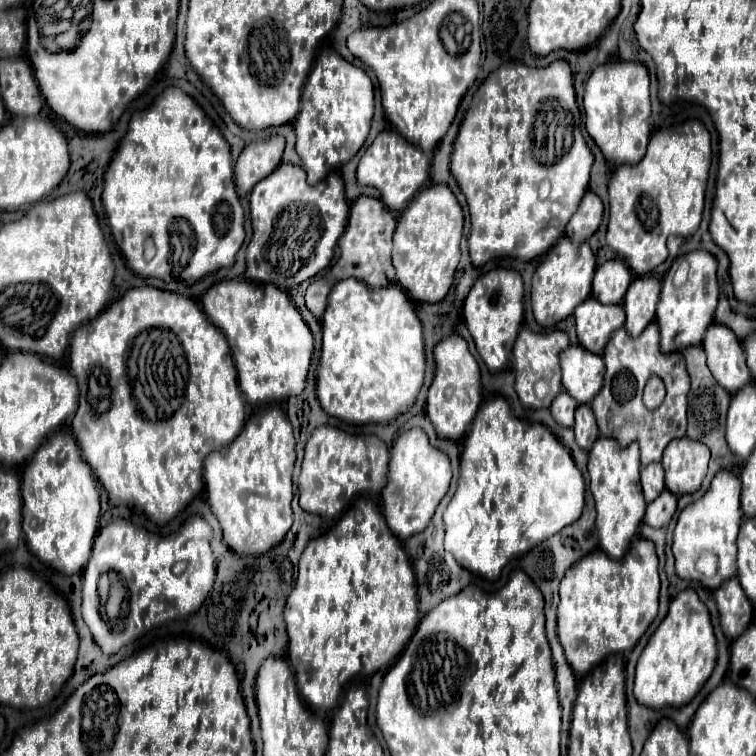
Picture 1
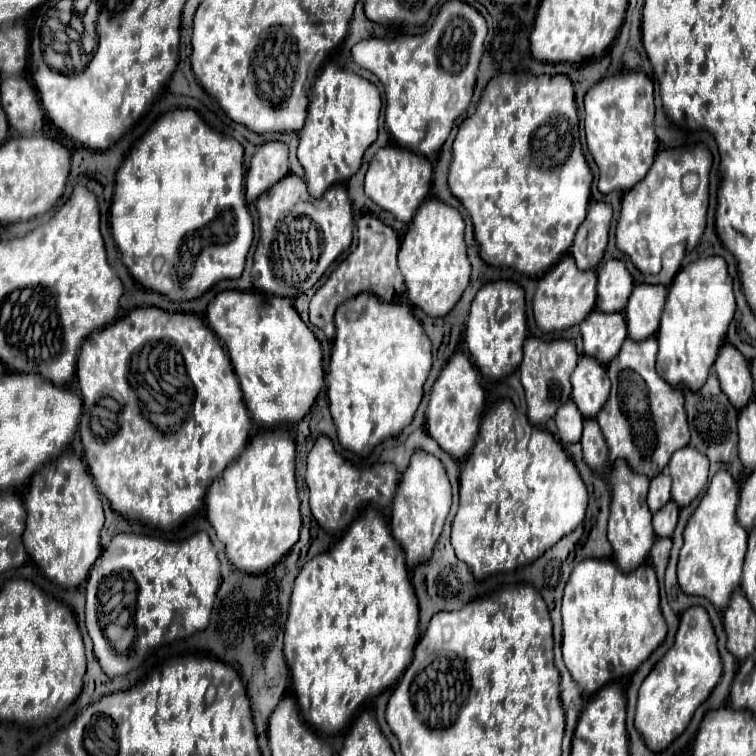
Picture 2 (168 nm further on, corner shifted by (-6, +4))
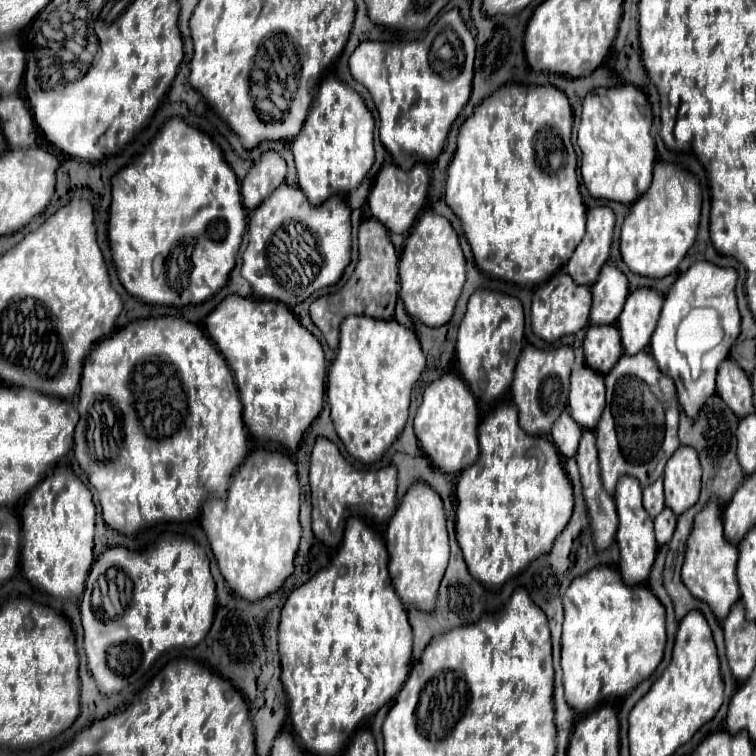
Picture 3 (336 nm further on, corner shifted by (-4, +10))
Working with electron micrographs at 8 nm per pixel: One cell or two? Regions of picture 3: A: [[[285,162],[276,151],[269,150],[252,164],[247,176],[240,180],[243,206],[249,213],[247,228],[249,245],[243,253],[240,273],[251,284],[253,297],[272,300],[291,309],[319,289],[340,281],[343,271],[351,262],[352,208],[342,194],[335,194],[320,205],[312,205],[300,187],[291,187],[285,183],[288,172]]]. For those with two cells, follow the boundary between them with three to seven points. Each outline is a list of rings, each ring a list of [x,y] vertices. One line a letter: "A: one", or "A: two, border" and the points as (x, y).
A: two, border (284, 182), (267, 197), (249, 213)

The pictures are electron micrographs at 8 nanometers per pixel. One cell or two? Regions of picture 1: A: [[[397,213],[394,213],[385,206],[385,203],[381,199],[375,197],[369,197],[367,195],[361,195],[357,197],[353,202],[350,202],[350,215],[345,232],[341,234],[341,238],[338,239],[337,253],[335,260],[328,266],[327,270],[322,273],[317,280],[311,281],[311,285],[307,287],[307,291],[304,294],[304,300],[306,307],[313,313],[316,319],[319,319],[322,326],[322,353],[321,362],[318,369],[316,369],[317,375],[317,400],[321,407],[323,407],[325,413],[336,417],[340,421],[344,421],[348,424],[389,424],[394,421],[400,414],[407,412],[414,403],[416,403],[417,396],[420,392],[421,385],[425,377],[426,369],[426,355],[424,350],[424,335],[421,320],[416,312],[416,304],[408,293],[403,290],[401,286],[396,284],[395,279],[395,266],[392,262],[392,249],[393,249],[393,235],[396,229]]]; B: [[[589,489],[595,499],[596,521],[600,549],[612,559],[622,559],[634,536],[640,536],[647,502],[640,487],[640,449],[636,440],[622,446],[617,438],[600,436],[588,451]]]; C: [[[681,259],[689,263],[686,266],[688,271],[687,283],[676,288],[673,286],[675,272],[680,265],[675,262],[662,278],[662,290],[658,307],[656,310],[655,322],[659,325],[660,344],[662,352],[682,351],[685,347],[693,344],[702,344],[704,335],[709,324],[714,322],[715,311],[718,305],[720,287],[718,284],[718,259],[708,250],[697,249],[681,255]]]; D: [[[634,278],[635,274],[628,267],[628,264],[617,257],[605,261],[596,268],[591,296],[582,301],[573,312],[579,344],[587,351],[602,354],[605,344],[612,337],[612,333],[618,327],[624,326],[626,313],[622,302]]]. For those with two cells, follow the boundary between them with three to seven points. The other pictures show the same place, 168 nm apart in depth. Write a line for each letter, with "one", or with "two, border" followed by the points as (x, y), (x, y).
A: two, border (395, 282), (371, 286), (355, 276), (341, 278), (328, 292), (326, 307), (320, 319)
B: one
C: one
D: two, border (591, 296), (594, 296), (603, 303), (621, 304)

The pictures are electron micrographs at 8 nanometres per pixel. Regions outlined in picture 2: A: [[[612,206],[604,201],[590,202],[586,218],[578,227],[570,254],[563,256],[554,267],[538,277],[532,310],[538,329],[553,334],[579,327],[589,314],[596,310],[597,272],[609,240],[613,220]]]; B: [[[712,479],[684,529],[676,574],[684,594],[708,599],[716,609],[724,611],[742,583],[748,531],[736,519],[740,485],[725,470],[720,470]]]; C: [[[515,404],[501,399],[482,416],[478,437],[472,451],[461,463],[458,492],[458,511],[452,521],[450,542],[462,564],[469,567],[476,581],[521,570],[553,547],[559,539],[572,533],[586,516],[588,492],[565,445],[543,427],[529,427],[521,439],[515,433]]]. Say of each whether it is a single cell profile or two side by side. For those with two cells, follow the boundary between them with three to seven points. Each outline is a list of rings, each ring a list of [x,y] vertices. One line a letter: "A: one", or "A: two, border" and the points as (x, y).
A: two, border (570, 253), (571, 258), (581, 270), (595, 270)
B: one
C: one

